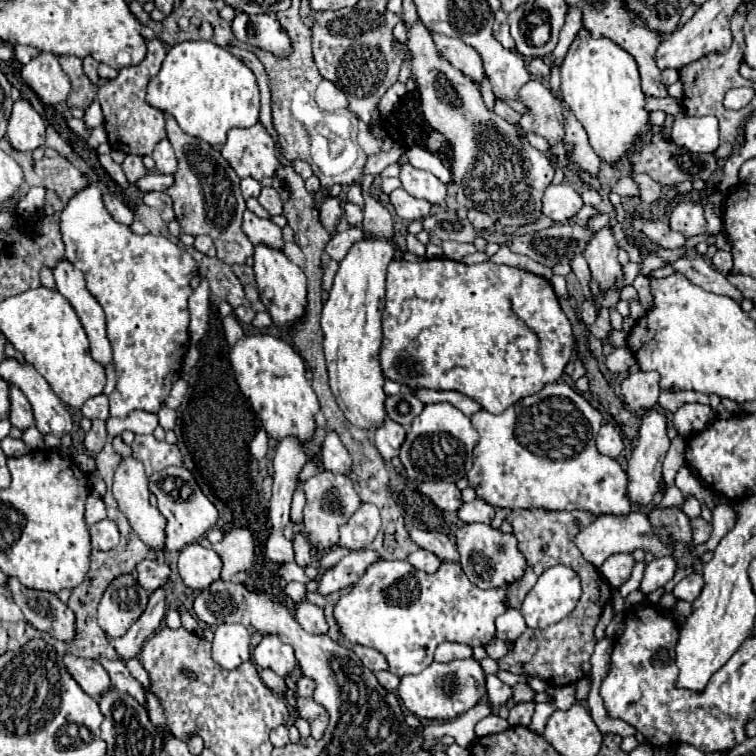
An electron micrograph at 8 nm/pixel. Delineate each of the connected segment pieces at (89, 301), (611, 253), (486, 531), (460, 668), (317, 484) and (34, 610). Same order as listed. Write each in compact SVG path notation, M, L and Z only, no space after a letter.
M63 258L53 266L53 276L57 290L71 302L87 332L87 338L91 342L91 356L103 366L107 366L109 362L113 362L113 354L105 334L105 314L99 302L87 290L83 272Z
M609 226L601 228L595 238L591 238L587 250L583 252L593 280L603 292L607 292L617 280L623 278L623 268L617 262L617 244Z
M463 524L457 532L457 552L461 556L461 566L467 578L487 590L487 588L499 588L509 586L517 582L525 574L525 556L517 548L517 538L513 534L505 534L499 528L493 528L489 524Z
M475 658L451 660L447 664L433 662L415 676L403 676L399 684L399 698L405 708L417 718L453 720L475 706L485 696L485 672Z
M321 470L315 476L311 476L305 482L303 490L305 490L305 498L307 498L307 504L305 504L305 510L303 510L303 516L305 516L303 526L305 526L305 532L309 534L309 544L319 550L315 554L315 558L321 560L327 552L331 552L333 546L337 546L339 526L349 522L353 512L361 506L361 500L357 496L357 492L353 490L349 476L331 474L329 470Z
M7 578L7 590L21 608L27 622L37 630L51 634L57 640L71 640L75 636L75 614L55 594L23 586L17 578Z

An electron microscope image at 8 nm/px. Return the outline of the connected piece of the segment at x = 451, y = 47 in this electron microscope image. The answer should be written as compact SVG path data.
M433 34L433 40L441 56L449 60L453 68L461 70L467 78L471 78L477 84L485 78L485 70L481 66L481 58L477 50L473 50L465 42L459 42L459 38L443 38L441 34Z

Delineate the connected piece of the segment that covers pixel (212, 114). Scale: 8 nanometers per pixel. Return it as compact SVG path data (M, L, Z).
M207 40L181 42L167 52L159 74L151 78L147 86L147 102L153 108L159 108L161 112L173 116L187 134L201 138L211 146L223 144L231 128L251 128L259 120L259 88L257 88L255 76L229 50Z

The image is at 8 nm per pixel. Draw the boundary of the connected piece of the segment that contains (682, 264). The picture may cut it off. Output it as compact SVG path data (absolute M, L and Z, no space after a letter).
M681 256L679 260L669 262L669 266L673 266L675 272L683 274L689 282L701 286L707 292L725 294L725 296L731 296L737 302L743 300L739 290L735 290L735 286L731 286L727 282L727 278L723 274L719 274L719 270L715 270L711 264L707 264L703 256L691 256L691 258Z

